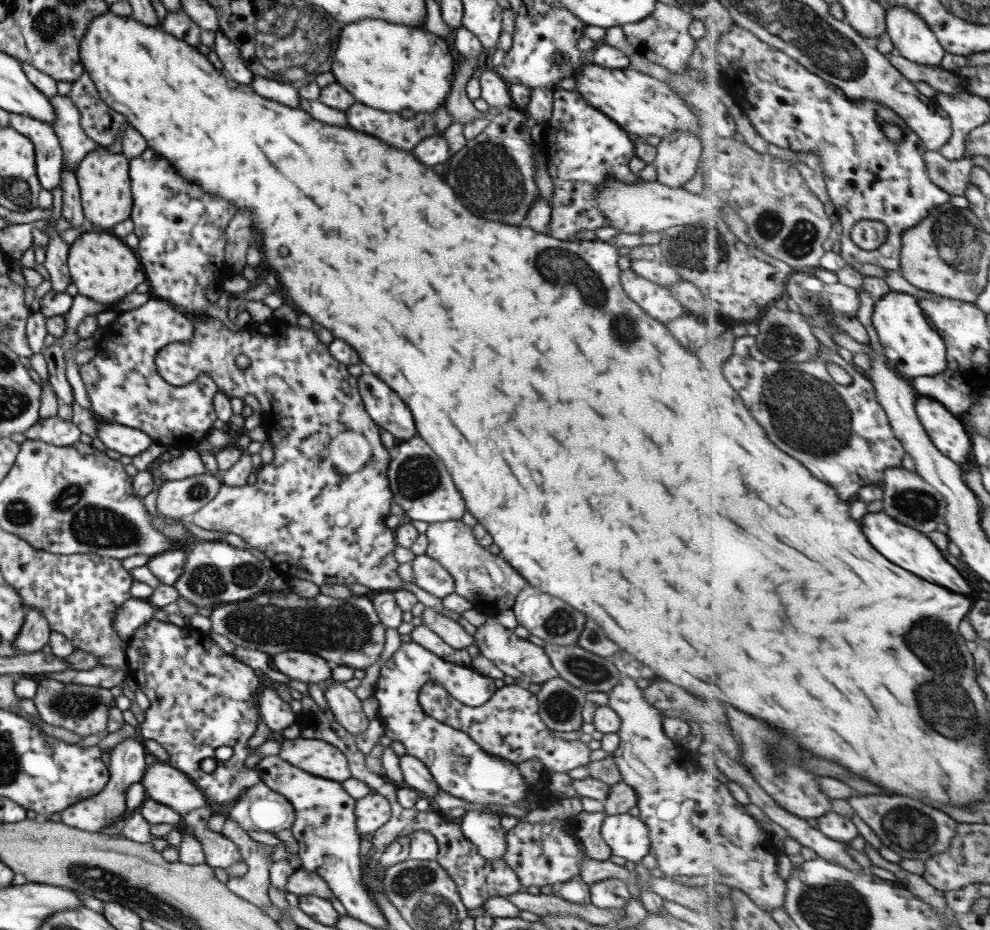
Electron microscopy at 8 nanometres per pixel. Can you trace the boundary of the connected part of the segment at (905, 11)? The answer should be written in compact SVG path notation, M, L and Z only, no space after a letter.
M900 6L888 10L888 33L899 54L916 63L938 67L948 54L936 31L916 9Z

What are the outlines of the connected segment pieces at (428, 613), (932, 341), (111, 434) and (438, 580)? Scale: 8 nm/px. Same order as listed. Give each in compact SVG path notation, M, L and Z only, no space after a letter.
M424 608L422 614L422 625L432 630L446 644L456 650L466 649L475 643L475 640L459 622L454 622L438 609Z
M892 291L876 303L874 322L886 348L886 355L904 374L912 378L938 376L948 370L950 359L947 341L926 318L925 304L919 298Z
M98 421L96 426L97 437L106 448L116 450L124 456L138 456L150 448L152 439L140 429L101 421Z
M426 553L413 560L414 584L430 592L436 598L444 598L454 593L454 578L450 572Z

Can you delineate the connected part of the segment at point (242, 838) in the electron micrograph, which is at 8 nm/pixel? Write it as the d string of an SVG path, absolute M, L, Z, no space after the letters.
M227 815L220 832L238 846L243 861L249 867L244 876L229 877L225 886L239 898L260 908L272 905L268 895L268 887L271 885L269 870L272 863L267 853L268 845L253 840Z

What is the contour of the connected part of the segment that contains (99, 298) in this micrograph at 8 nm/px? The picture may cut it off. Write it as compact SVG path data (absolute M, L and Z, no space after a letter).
M98 229L82 233L70 245L67 266L72 283L77 286L80 295L90 298L100 304L117 304L136 290L138 284L146 280L146 274L140 266L136 252L132 252L122 238L112 235L108 231Z

